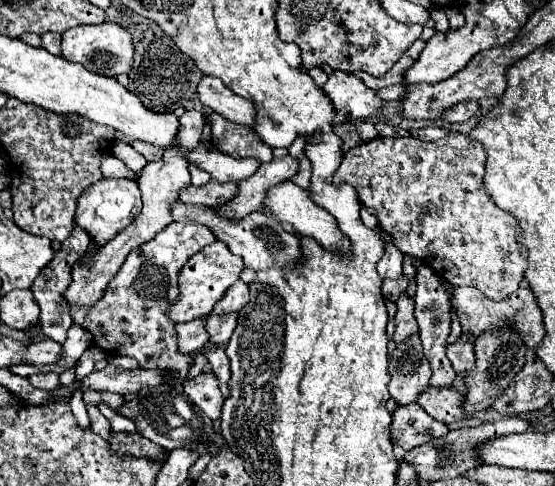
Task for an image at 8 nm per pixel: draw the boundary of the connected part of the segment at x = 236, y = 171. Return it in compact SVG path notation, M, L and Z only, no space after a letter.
M201 142L193 152L189 152L189 160L205 172L209 172L211 178L217 182L245 180L261 166L261 162L257 162L255 158L235 160L231 156L225 156L219 150L215 150L215 146L209 142Z

